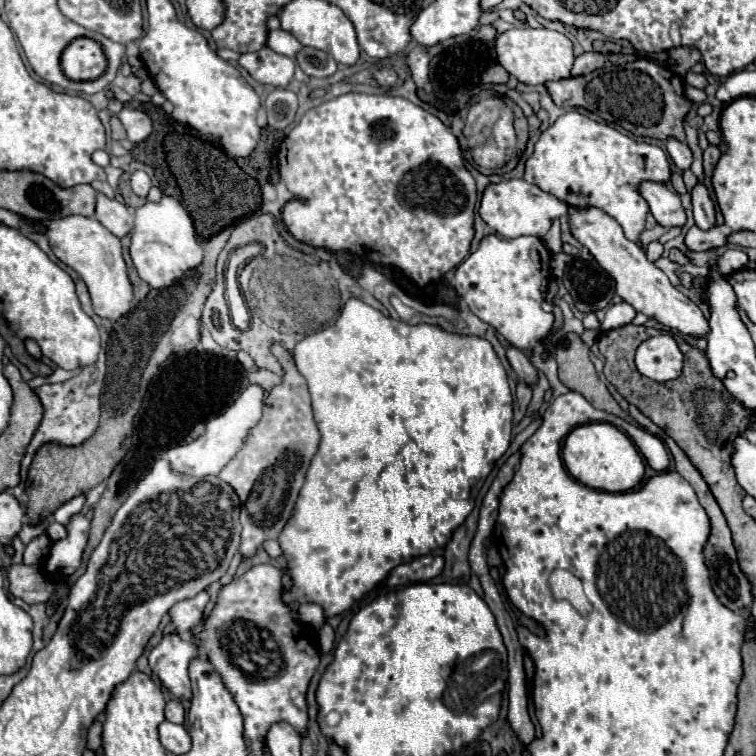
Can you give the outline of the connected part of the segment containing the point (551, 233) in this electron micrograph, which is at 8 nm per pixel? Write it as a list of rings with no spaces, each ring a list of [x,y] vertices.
[[[554,220],[552,228],[546,232],[546,236],[542,238],[542,242],[544,242],[544,246],[546,246],[552,254],[558,254],[558,252],[560,252],[562,240],[560,240],[560,222],[558,222],[558,220]]]

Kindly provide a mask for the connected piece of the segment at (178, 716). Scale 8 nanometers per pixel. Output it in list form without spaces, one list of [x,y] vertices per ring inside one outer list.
[[[168,700],[166,708],[164,708],[164,714],[166,714],[168,722],[174,722],[174,724],[184,722],[184,708],[182,708],[182,704],[178,700]]]

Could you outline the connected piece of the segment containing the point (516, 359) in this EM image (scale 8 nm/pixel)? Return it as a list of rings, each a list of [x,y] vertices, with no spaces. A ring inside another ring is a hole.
[[[506,346],[506,358],[508,358],[512,370],[518,374],[518,378],[528,380],[528,384],[534,386],[536,370],[534,370],[532,362],[530,362],[522,352],[520,352],[520,348],[516,348],[516,346]]]

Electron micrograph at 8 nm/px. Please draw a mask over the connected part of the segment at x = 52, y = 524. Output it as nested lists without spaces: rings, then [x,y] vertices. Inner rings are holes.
[[[50,520],[44,532],[46,532],[46,534],[48,534],[48,538],[50,538],[50,540],[54,540],[54,542],[56,542],[56,540],[62,540],[62,538],[66,536],[66,528],[64,528],[62,524],[58,524],[56,520]]]

